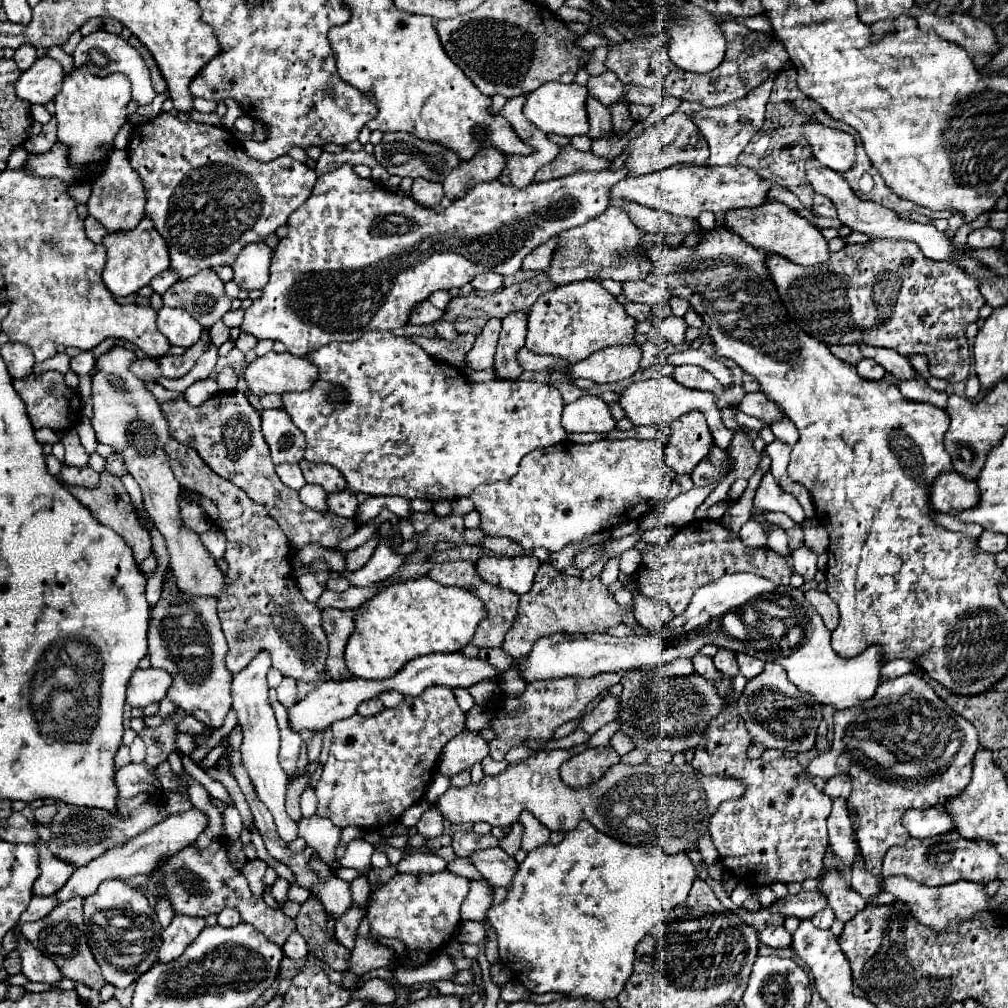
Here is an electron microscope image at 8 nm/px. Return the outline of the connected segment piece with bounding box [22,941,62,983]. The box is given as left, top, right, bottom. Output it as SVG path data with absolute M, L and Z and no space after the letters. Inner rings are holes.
M28 941L28 957L22 957L22 973L30 981L44 981L44 983L56 983L62 979L58 967L52 959L42 955L34 945Z

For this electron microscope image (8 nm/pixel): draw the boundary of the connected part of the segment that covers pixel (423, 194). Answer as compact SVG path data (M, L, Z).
M414 179L412 197L416 203L420 203L424 207L434 207L440 203L442 195L444 195L442 183L434 183L434 181L426 181L426 179Z

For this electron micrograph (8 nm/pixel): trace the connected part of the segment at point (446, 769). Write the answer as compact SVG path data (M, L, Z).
M464 729L454 739L450 739L440 751L440 765L436 771L446 777L454 777L462 771L470 771L488 755L488 743L476 733Z

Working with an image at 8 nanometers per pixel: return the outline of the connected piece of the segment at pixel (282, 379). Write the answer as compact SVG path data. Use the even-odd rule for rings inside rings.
M270 351L262 357L256 357L244 367L242 373L252 395L266 393L286 393L286 391L304 391L312 381L316 381L316 369L308 365L302 357L290 353Z

